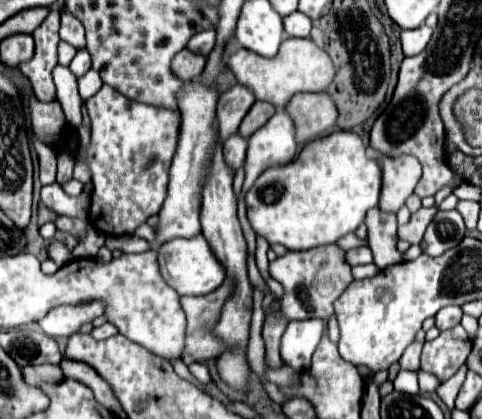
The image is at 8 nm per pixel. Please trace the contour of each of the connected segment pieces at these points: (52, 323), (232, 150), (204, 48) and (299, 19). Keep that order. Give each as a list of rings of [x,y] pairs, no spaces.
[[[84,302],[76,306],[58,306],[52,308],[38,324],[42,332],[46,332],[52,338],[58,336],[70,336],[76,333],[79,328],[91,323],[95,318],[104,315],[104,306],[100,302]]]
[[[238,134],[230,136],[226,142],[224,142],[224,160],[228,162],[228,166],[232,166],[234,172],[238,172],[238,168],[242,168],[244,164],[244,158],[246,158],[246,140],[240,138]]]
[[[204,30],[204,32],[196,34],[196,36],[192,36],[192,38],[188,40],[188,46],[186,46],[186,48],[192,50],[194,54],[208,56],[208,54],[212,52],[214,44],[216,44],[216,32],[214,32],[214,30]]]
[[[292,12],[282,22],[288,36],[308,36],[312,28],[312,20],[306,18],[302,12]]]

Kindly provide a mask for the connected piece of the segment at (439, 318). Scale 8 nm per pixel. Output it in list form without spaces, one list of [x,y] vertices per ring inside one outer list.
[[[446,306],[434,318],[436,318],[436,328],[438,330],[450,330],[450,328],[454,328],[454,326],[460,324],[460,320],[462,320],[462,308],[460,306]]]

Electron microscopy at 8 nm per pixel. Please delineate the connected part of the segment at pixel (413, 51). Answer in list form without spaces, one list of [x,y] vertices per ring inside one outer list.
[[[420,26],[420,28],[414,28],[414,30],[402,30],[400,42],[402,42],[404,56],[420,54],[428,46],[430,36],[432,36],[432,28],[428,28],[428,26]]]

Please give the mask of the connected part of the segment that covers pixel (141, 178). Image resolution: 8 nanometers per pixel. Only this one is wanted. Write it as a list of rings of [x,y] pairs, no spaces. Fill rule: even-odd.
[[[108,84],[86,100],[91,121],[88,164],[94,192],[89,222],[106,236],[134,234],[150,216],[160,212],[168,188],[168,166],[180,136],[180,114],[142,102],[132,102]]]

